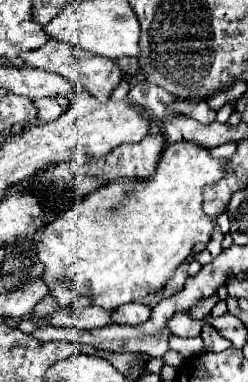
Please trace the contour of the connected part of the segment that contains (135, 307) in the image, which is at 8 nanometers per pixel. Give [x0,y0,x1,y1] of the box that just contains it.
[113,302,151,326]

